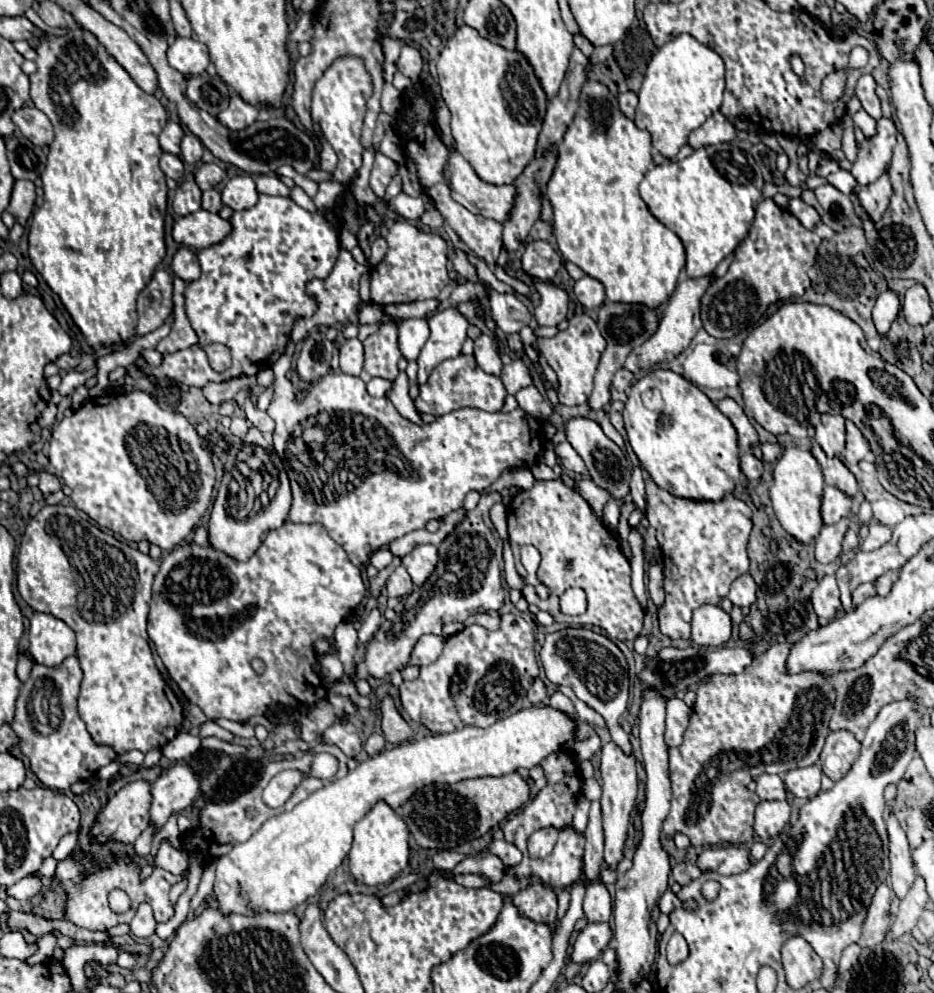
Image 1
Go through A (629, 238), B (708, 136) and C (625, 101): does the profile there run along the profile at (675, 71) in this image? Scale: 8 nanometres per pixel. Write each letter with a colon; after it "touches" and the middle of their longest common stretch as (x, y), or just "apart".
A: touches (646, 131)
B: touches (700, 125)
C: touches (636, 107)

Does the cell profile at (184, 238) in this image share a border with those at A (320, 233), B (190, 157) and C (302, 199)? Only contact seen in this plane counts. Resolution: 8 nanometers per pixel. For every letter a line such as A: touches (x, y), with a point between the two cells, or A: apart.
A: touches (222, 240)
B: apart
C: apart

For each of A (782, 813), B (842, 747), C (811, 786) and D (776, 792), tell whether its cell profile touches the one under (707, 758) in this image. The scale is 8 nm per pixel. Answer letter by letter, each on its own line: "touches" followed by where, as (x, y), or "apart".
A: touches (753, 819)
B: touches (822, 747)
C: touches (800, 767)
D: touches (767, 773)

